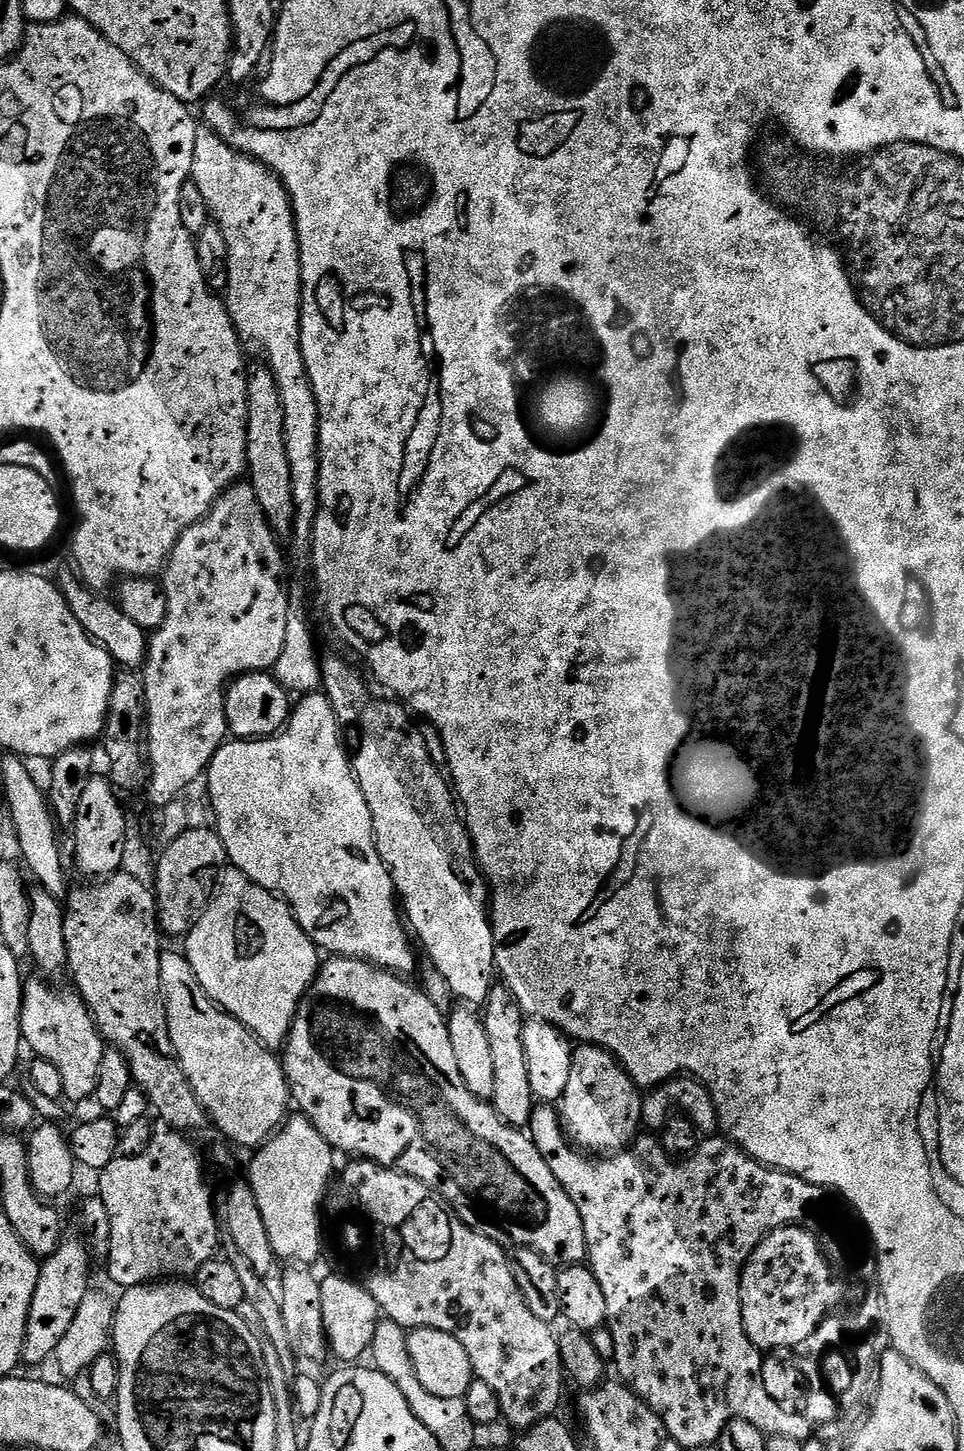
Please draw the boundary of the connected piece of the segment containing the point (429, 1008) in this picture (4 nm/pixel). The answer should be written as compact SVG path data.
M333 955L321 963L316 980L308 989L308 995L304 997L300 1009L296 1011L288 1039L282 1049L284 1073L288 1079L290 1096L295 1107L296 1104L300 1107L297 1109L308 1117L308 1121L318 1130L318 1134L322 1134L322 1138L326 1138L326 1142L337 1153L349 1152L349 1157L373 1160L376 1164L391 1166L398 1172L405 1172L407 1176L418 1178L423 1184L427 1184L429 1188L439 1193L452 1211L478 1234L497 1242L513 1240L511 1242L513 1245L532 1248L557 1266L585 1263L588 1259L586 1230L582 1226L582 1214L578 1214L578 1206L570 1202L570 1194L566 1194L558 1178L554 1178L554 1170L546 1166L546 1158L542 1158L531 1135L527 1131L513 1128L512 1125L505 1123L491 1103L482 1102L468 1089L462 1078L462 1070L458 1070L458 1061L454 1058L454 1046L450 1042L447 1019L440 1013L438 1006L430 1002L428 993L423 987L416 985L415 988L408 980L411 979L401 978L397 973L389 972L387 968L379 968L369 960L356 960L353 956Z

